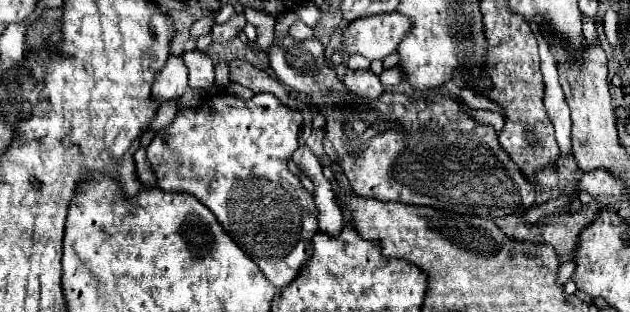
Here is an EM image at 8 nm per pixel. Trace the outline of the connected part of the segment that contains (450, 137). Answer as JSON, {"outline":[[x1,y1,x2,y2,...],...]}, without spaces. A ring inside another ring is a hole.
{"outline":[[285,33,281,41,271,45,269,65,281,83,289,85,295,91,307,93,313,101,325,101,325,105,317,107,327,117,323,137,325,153,345,171,355,195,379,201,429,205,481,217,523,215,535,203,533,185,529,185,511,157,501,151,495,129,491,125,475,121,449,97,439,95,439,103,435,105,431,101,413,101,401,93,383,93,373,105,369,105,367,99,361,99,343,89,345,85,337,79,335,71,325,65,325,49,317,39,293,41,289,33]]}

